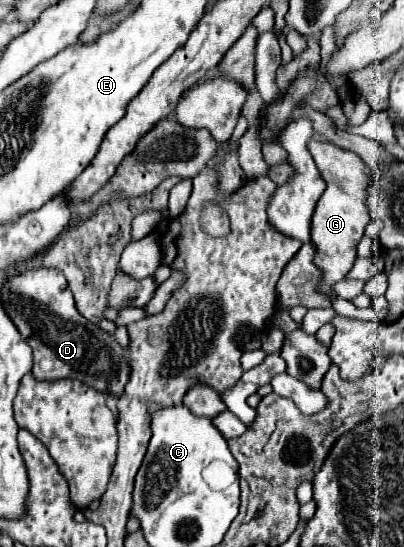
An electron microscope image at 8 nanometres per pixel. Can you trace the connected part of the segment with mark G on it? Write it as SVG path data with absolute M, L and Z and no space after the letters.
M310 140L308 146L318 166L318 172L326 180L326 190L316 204L312 226L310 226L310 242L316 248L314 264L322 270L322 282L318 284L318 292L334 300L336 294L332 290L332 284L340 282L342 276L350 272L356 260L356 246L364 234L366 224L370 222L366 208L366 188L370 184L370 178L366 174L366 166L362 158L356 156L354 152L338 148L332 142L320 142L320 140Z

